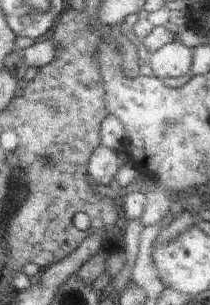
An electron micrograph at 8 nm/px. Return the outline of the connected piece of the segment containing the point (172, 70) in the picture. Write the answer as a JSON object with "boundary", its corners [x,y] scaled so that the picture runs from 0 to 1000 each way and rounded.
{"boundary":[[[852,131],[795,141],[714,184],[705,216],[757,259],[862,252],[910,230],[919,157],[890,157]]]}

